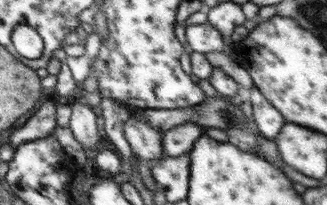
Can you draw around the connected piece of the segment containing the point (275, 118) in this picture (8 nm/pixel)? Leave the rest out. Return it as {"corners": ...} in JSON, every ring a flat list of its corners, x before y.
{"corners":[[255,86,250,89,250,92,253,119,260,133,269,139,277,137,281,127,285,125,285,119,281,117,281,113,273,105,269,105,270,101,267,101,266,97]]}

